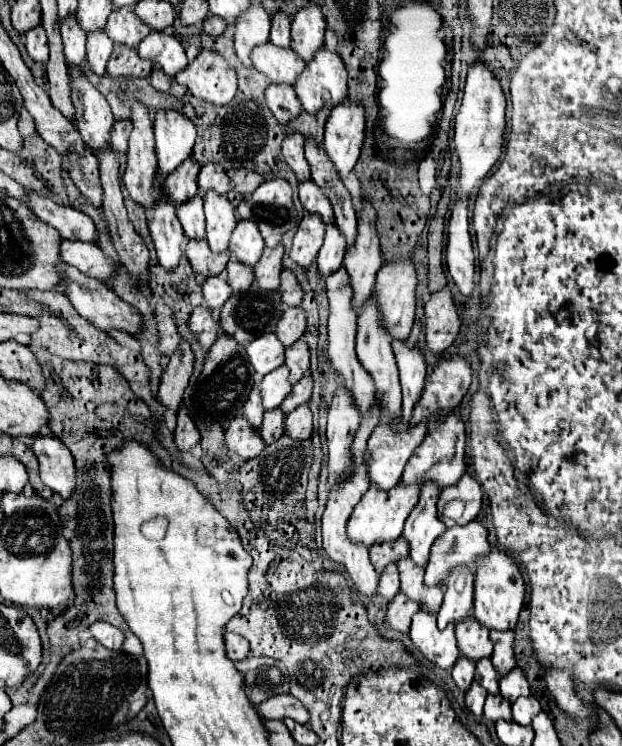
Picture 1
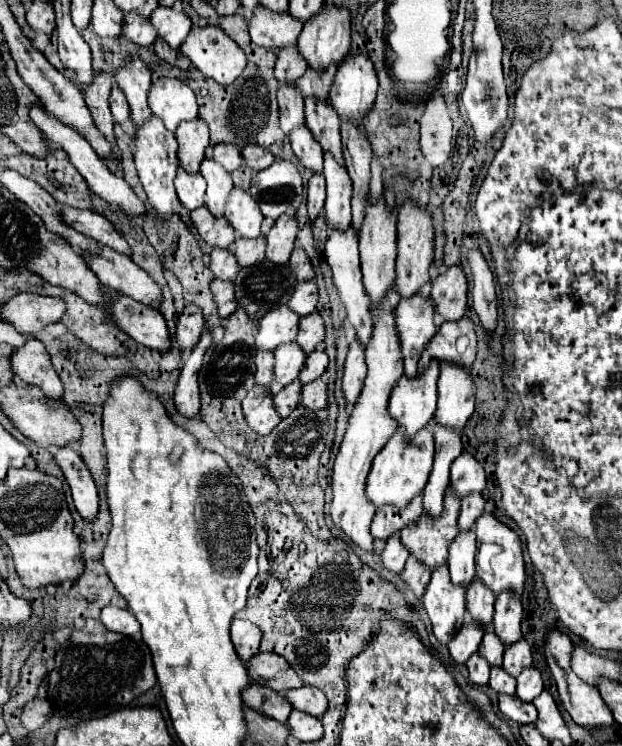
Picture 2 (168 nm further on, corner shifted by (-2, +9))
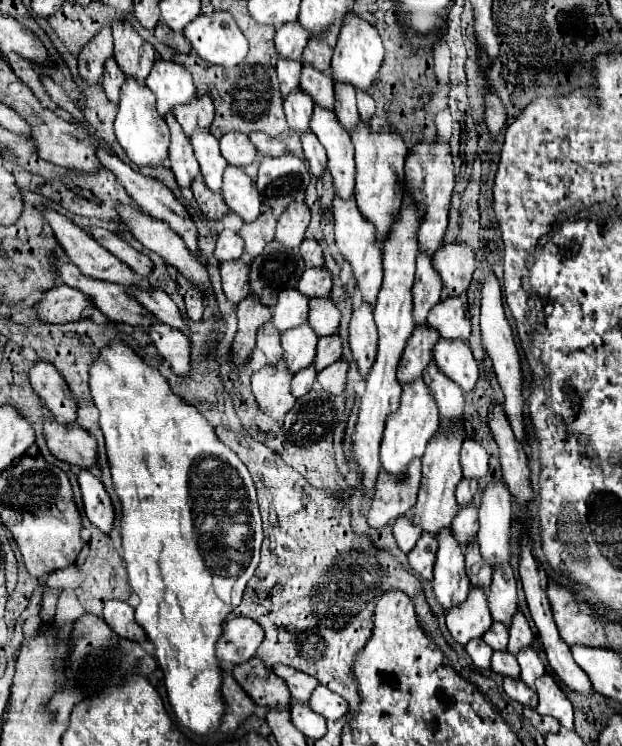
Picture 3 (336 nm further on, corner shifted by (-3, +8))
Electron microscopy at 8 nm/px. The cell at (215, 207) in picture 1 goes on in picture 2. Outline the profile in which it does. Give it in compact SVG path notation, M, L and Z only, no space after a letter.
M209 158L203 160L201 174L207 180L205 204L213 216L221 218L225 214L225 200L229 198L229 190L233 190L231 176L217 162L213 162Z

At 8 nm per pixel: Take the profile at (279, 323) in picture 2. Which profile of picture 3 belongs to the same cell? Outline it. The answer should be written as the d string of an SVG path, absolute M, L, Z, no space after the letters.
M298 289L282 291L278 295L278 305L274 307L274 325L280 333L302 325L308 319L308 299Z

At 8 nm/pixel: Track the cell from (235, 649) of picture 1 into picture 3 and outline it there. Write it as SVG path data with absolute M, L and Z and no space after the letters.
M232 617L222 625L222 639L216 643L216 655L224 663L246 663L256 655L264 639L262 627L248 617Z

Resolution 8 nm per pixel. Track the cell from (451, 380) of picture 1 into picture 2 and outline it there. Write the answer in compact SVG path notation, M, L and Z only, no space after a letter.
M461 318L459 322L443 322L427 348L429 350L425 350L425 356L419 362L419 376L429 368L431 360L449 362L471 370L477 356L477 336L473 322L467 318Z

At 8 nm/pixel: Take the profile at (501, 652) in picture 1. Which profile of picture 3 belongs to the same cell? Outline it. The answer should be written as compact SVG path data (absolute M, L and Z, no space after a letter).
M502 565L494 569L490 591L488 591L488 603L490 603L492 619L510 625L512 615L518 611L516 577L510 565Z

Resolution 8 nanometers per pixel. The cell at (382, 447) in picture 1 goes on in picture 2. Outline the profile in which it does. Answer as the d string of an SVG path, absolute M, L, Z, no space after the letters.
M433 362L423 376L401 378L391 392L387 412L403 428L405 436L415 436L433 418L437 408L439 364Z

